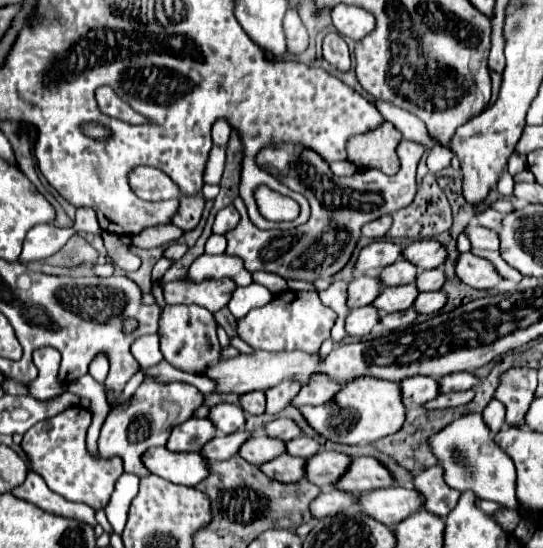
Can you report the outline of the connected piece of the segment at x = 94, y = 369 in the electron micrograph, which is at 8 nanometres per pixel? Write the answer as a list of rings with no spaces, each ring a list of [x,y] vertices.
[[[99,354],[91,362],[88,374],[95,378],[95,380],[97,380],[99,383],[103,384],[104,380],[107,377],[108,371],[109,371],[109,361],[107,357],[105,357],[105,355],[103,354]]]

